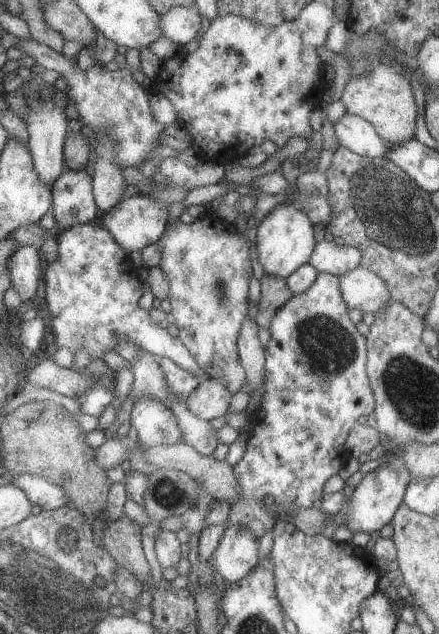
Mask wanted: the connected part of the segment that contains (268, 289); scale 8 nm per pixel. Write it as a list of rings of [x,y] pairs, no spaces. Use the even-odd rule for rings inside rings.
[[[262,274],[259,279],[260,295],[257,302],[257,314],[253,321],[260,328],[269,329],[270,320],[275,311],[288,301],[293,293],[288,289],[284,278]]]

